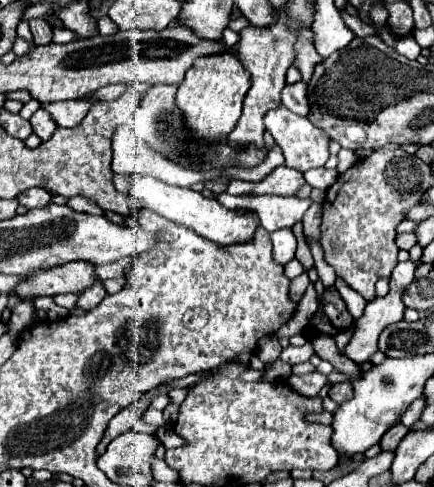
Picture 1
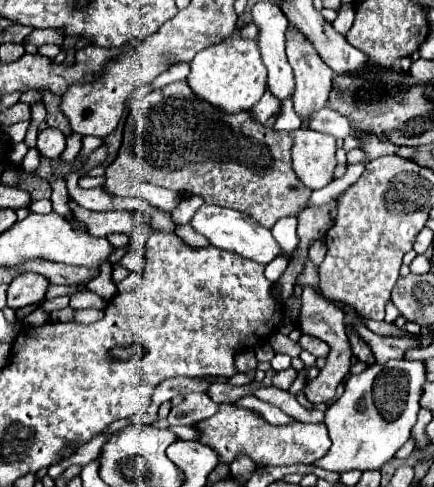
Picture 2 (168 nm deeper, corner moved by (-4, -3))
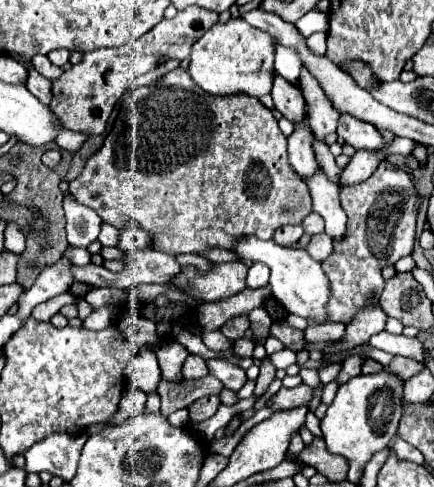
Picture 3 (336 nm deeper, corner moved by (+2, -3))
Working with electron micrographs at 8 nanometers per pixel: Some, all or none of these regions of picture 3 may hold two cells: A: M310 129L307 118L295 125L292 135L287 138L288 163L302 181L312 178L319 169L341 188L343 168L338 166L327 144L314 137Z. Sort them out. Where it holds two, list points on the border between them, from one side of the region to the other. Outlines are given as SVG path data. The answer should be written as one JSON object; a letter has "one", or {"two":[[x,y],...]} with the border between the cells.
{"A":{"two":[[313,136],[311,148],[319,168]]}}

